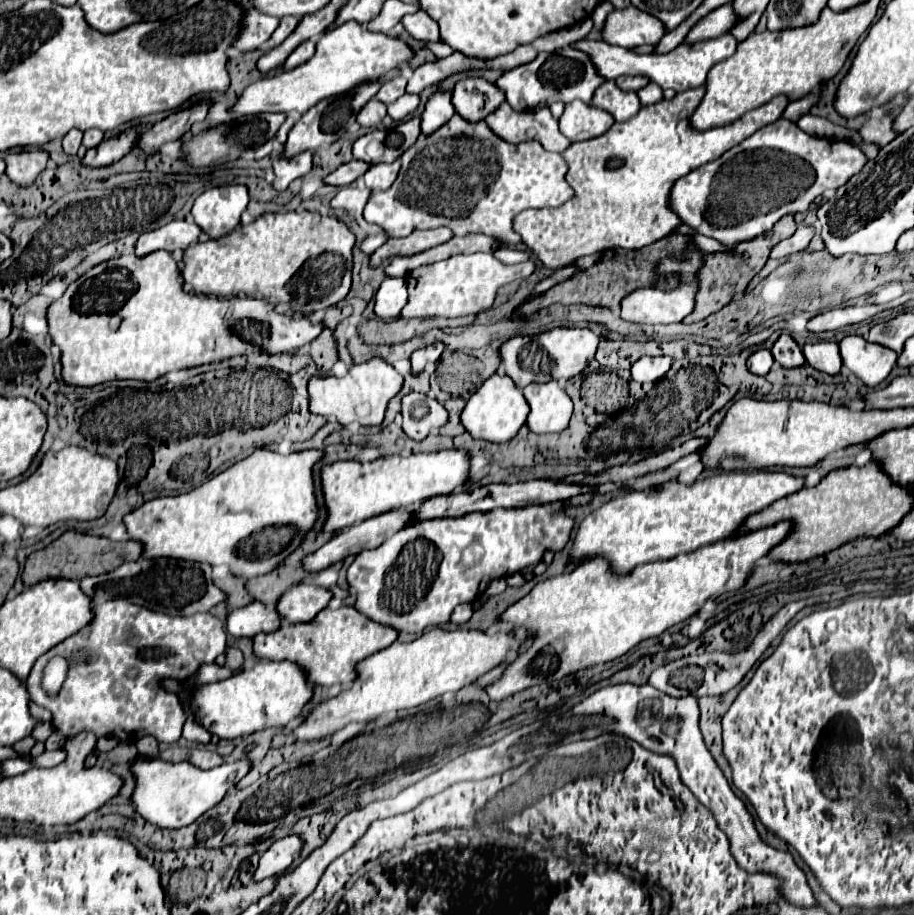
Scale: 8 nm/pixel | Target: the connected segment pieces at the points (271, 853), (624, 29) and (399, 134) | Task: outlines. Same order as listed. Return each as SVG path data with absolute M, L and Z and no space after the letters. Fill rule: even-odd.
M287 835L273 841L273 845L261 855L259 867L255 871L255 879L265 879L285 871L301 849L303 849L301 835Z
M629 5L625 9L615 9L607 17L601 33L603 41L609 45L633 49L637 45L657 45L667 29L659 23L659 19L639 11L635 5Z
M411 117L409 121L393 127L393 129L375 129L373 133L367 133L359 137L353 143L353 157L367 163L391 163L403 151L407 151L415 139L419 137L421 119Z

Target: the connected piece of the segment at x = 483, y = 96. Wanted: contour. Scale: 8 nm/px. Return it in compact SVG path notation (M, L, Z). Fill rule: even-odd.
M483 79L459 81L453 89L455 111L469 123L483 121L503 101L505 101L505 95L497 89L497 85L491 85Z

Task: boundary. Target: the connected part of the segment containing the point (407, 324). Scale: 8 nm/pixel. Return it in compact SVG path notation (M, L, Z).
M463 317L463 319L369 319L361 323L361 337L367 345L391 345L391 343L403 343L413 339L415 335L423 335L433 327L445 329L445 327L465 327L471 325L475 317Z

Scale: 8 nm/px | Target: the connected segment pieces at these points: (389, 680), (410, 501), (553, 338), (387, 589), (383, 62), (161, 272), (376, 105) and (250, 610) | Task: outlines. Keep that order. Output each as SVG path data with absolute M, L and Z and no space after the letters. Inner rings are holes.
M439 627L427 631L411 643L395 641L387 649L377 651L375 655L359 661L355 667L357 677L351 689L345 689L337 697L315 705L301 721L301 725L295 727L293 737L295 741L319 741L327 735L333 735L349 723L373 721L383 713L413 709L447 691L459 691L471 681L475 681L479 675L487 673L497 663L501 663L509 649L517 651L519 643L521 641L513 635L485 635L481 631L467 629L445 631ZM355 717L357 721L349 721Z
M457 449L437 451L437 453L415 453L409 457L391 455L375 459L371 463L337 461L331 465L323 465L321 487L325 497L327 519L321 531L337 533L339 529L361 523L363 519L401 507L415 511L415 507L419 507L425 499L435 495L447 495L457 485L463 485L467 481L467 471L469 471L469 457ZM387 481L401 481L401 483L387 483Z
M553 327L539 335L525 335L525 337L519 335L509 339L501 347L501 361L505 365L507 375L515 381L515 385L523 389L529 383L547 383L551 379L567 381L579 375L595 357L597 347L599 347L599 335L595 335L591 329Z
M559 503L497 509L487 513L469 513L455 519L429 519L397 531L377 549L361 551L347 571L347 581L357 589L355 609L375 623L389 625L399 633L421 633L427 627L445 625L459 603L475 601L489 581L513 575L531 563L543 559L543 551L561 551L569 541L573 519L567 517Z
M347 21L335 29L325 31L319 37L317 51L307 63L303 63L291 71L283 71L281 75L265 77L261 81L249 85L245 89L245 93L241 95L239 103L233 107L233 111L239 115L255 115L255 113L267 113L267 111L269 113L291 113L291 111L305 113L315 103L319 103L331 95L341 95L343 91L351 91L351 87L359 87L359 83L369 83L371 79L381 79L381 81L389 79L389 73L397 71L403 63L409 63L413 59L413 55L415 55L413 49L401 37L389 37L385 33L373 33L355 21Z
M153 251L145 257L121 255L89 269L81 275L81 279L67 287L61 299L49 305L47 323L53 345L61 349L61 377L67 385L91 387L115 379L153 381L175 369L197 367L233 357L233 343L245 341L245 337L235 331L235 325L243 319L249 321L249 305L243 303L247 301L229 301L227 317L227 301L219 301L215 297L201 299L187 293L171 255L167 251Z
M373 97L373 99L359 111L357 123L359 123L361 127L377 127L377 125L381 125L381 121L383 121L385 115L387 115L387 107Z
M251 601L227 615L227 631L233 637L255 637L257 633L271 633L279 629L279 625L279 613L269 611L259 601Z

